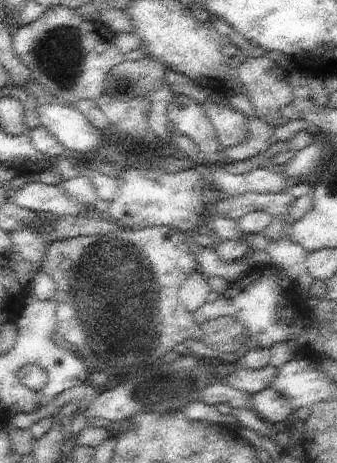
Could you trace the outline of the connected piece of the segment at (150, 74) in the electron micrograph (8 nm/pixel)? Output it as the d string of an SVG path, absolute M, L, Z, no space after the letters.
M149 54L136 61L123 60L110 69L104 85L104 95L128 101L148 91L156 93L165 82L164 75L168 71L168 67L162 61L154 59Z

